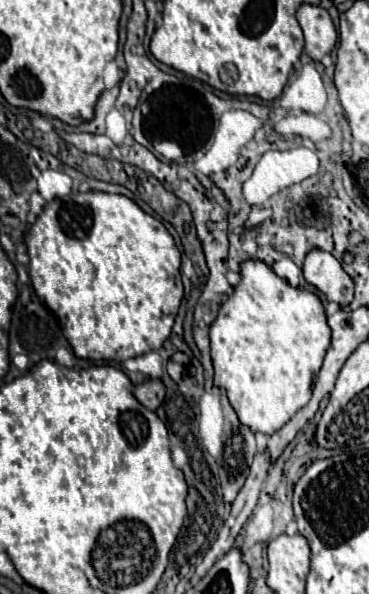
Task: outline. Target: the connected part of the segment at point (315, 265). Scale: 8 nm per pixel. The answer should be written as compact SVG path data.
M311 250L303 262L303 276L331 302L349 304L353 300L353 280L329 252Z

